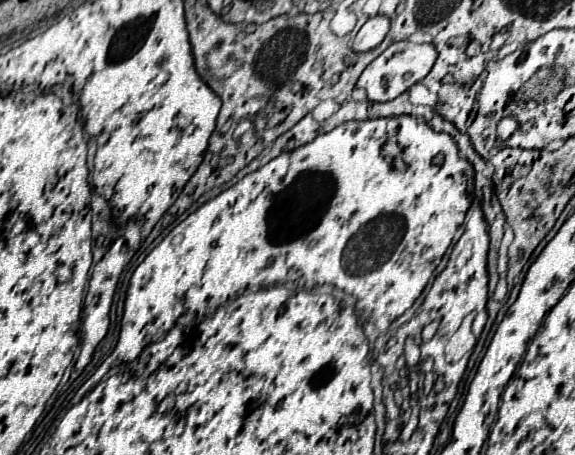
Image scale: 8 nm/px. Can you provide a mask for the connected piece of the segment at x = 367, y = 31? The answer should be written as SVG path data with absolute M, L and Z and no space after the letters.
M372 16L368 22L358 30L358 34L352 40L354 52L368 52L374 48L374 44L380 44L390 30L390 20L386 16Z

